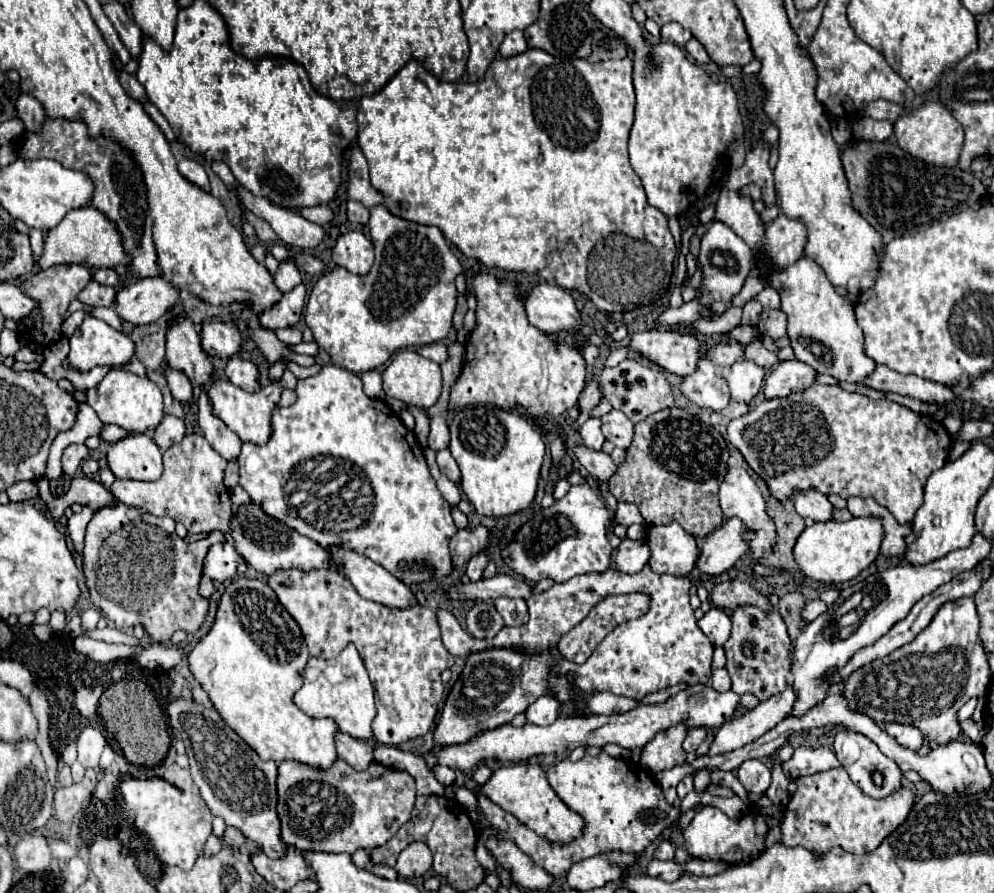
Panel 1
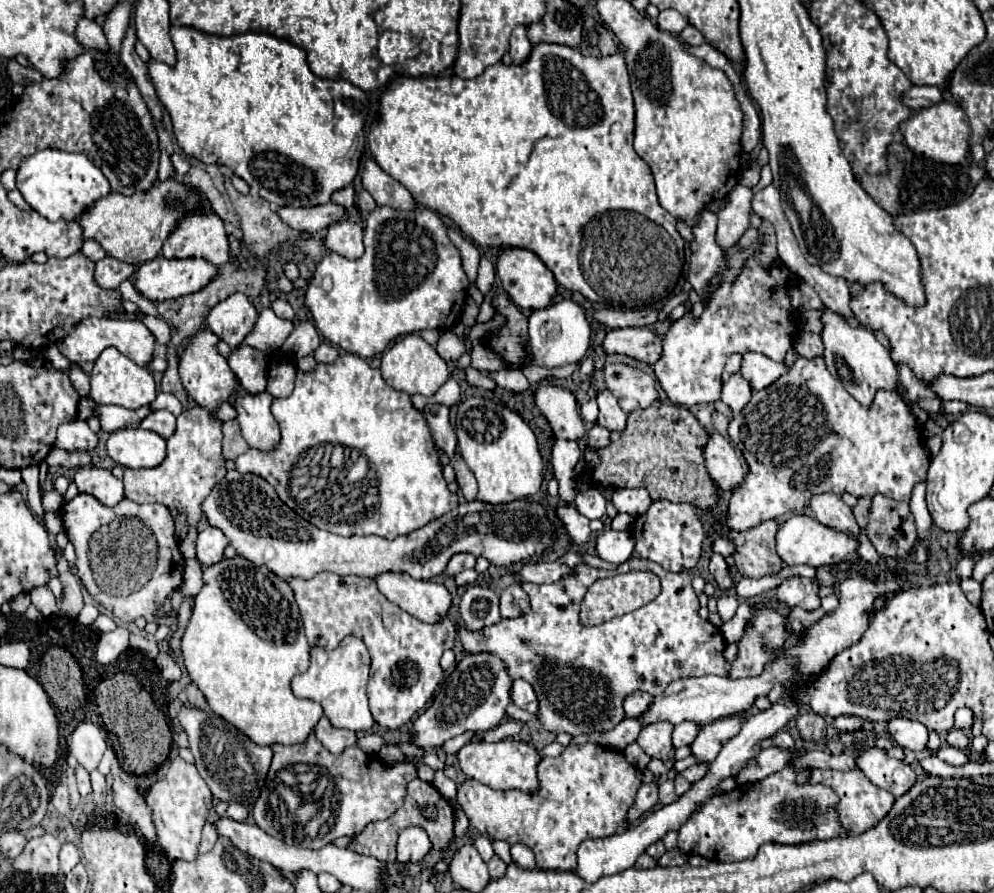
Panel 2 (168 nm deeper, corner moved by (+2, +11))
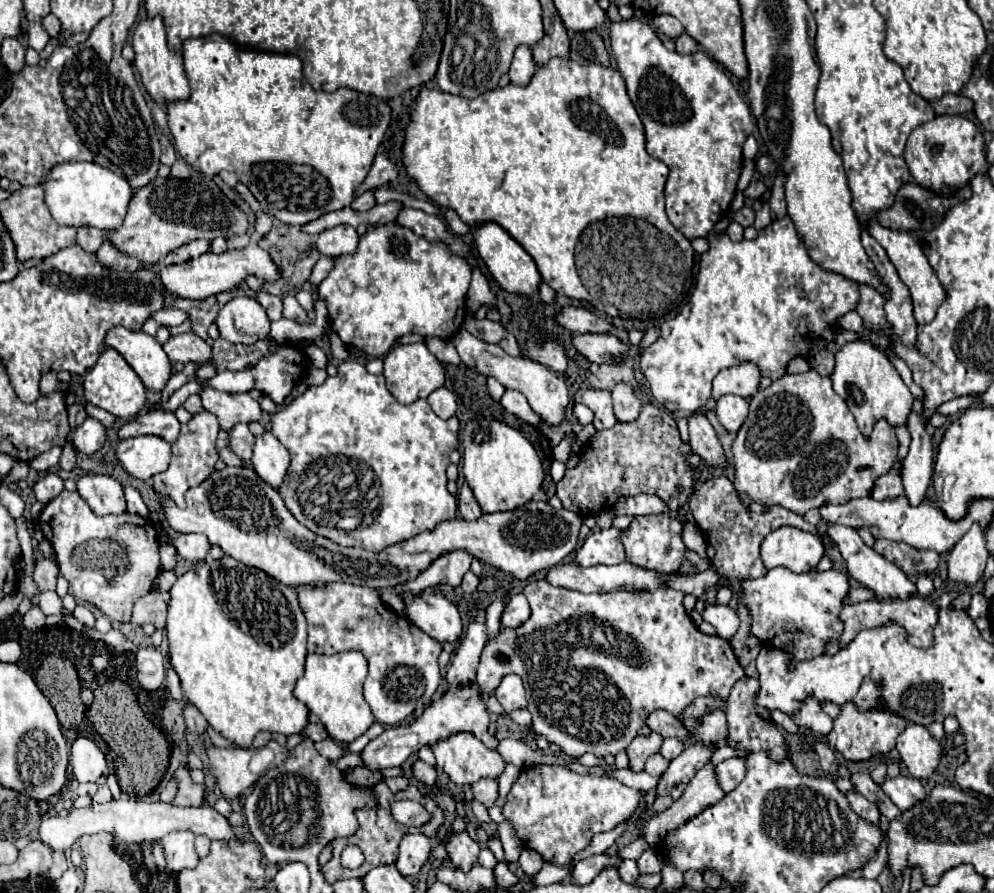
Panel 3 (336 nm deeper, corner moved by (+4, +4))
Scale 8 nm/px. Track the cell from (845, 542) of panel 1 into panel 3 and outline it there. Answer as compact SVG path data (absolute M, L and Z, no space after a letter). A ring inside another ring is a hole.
M792 526L770 532L760 544L760 558L766 568L784 566L796 574L816 570L824 554L826 548L820 538Z

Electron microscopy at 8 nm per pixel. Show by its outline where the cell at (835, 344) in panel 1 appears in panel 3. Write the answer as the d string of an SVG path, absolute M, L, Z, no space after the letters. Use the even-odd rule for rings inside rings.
M850 342L836 354L836 370L830 376L834 390L844 398L850 412L856 418L860 432L868 438L878 420L886 420L892 428L906 426L912 412L914 396L902 382L890 360L868 342Z

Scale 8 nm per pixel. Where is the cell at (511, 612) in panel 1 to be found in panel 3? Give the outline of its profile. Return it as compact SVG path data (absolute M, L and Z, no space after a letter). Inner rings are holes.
M514 594L502 614L502 626L504 628L518 628L530 618L530 606L524 594Z

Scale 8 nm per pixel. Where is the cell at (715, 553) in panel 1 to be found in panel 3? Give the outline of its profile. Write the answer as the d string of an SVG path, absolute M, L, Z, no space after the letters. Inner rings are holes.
M808 370L804 374L786 374L782 376L780 380L772 382L766 390L760 390L756 392L752 398L750 398L750 414L746 418L746 422L742 424L736 440L734 440L734 446L732 446L732 452L734 452L734 466L736 466L736 480L734 480L734 486L738 490L738 494L742 496L742 502L744 504L750 504L750 502L762 502L766 506L774 506L774 504L780 504L796 514L806 514L810 508L820 508L828 502L832 504L846 504L848 500L852 498L862 498L862 496L868 496L876 478L880 478L882 474L886 474L894 460L896 460L896 452L898 452L898 438L896 438L896 432L888 426L886 420L880 420L876 426L874 426L874 432L870 436L870 440L866 440L862 436L862 432L858 430L856 426L856 420L852 416L852 412L848 410L848 406L844 404L844 400L832 390L832 380L828 376L820 376L816 370Z

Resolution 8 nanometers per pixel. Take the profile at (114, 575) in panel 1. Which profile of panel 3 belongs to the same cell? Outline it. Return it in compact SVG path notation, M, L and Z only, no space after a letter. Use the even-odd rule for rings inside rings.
M62 490L44 506L38 524L56 552L60 576L68 580L72 596L96 606L116 622L130 622L132 606L152 590L152 582L162 570L152 522L130 512L96 516L78 492Z

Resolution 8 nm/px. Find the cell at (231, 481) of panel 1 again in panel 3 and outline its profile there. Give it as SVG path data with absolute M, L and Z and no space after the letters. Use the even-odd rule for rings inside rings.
M236 424L230 430L230 446L246 464L252 458L252 444L254 444L254 434L250 432L248 424Z

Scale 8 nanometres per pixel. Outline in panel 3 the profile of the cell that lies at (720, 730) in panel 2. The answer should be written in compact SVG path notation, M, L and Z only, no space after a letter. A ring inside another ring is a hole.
M694 742L690 744L678 758L674 758L670 762L670 766L666 768L666 772L660 776L658 780L658 786L656 786L656 796L664 796L664 794L670 794L670 790L674 786L680 786L682 782L688 784L694 774L708 764L712 756L712 750L700 742Z

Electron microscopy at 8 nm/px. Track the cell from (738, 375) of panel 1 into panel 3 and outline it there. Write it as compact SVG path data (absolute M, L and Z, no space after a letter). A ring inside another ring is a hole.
M726 394L716 402L716 414L720 424L730 434L736 434L748 416L748 400L742 396Z

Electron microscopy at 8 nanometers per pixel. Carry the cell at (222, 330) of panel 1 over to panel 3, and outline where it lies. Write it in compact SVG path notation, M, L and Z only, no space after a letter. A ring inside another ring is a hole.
M250 296L230 300L218 314L216 324L220 336L234 344L256 344L268 338L270 320L266 310Z

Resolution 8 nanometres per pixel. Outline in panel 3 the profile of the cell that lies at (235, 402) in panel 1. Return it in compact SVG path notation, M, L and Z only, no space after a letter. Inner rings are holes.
M266 432L264 436L256 438L254 456L252 456L252 468L256 474L270 484L272 488L280 488L284 482L284 476L288 474L290 466L290 454L288 450L278 442L278 438L272 436L272 432Z

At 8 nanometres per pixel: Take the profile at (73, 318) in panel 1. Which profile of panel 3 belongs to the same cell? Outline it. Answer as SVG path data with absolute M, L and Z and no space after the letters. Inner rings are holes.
M164 308L163 310L155 312L152 317L155 318L160 325L178 326L187 319L187 314L179 309Z

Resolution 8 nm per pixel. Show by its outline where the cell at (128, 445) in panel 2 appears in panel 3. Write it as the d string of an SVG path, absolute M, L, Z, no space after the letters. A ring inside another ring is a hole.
M136 436L122 440L116 450L124 470L138 480L150 480L170 464L170 444L160 436Z

